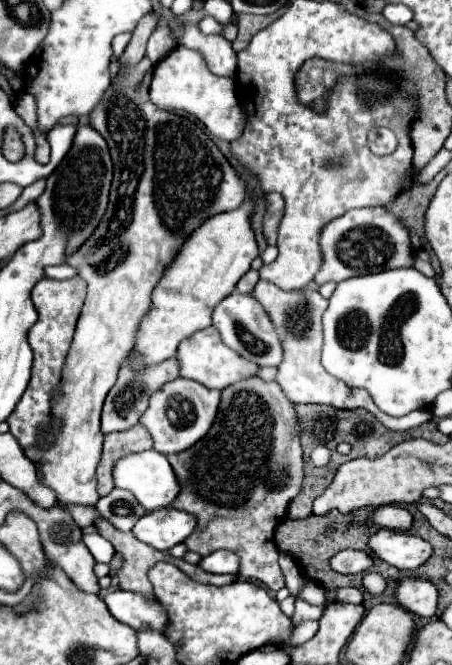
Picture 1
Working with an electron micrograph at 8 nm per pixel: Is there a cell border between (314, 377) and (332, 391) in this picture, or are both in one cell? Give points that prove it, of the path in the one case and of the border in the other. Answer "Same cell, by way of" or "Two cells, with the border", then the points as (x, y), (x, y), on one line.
Same cell, by way of (322, 386)

